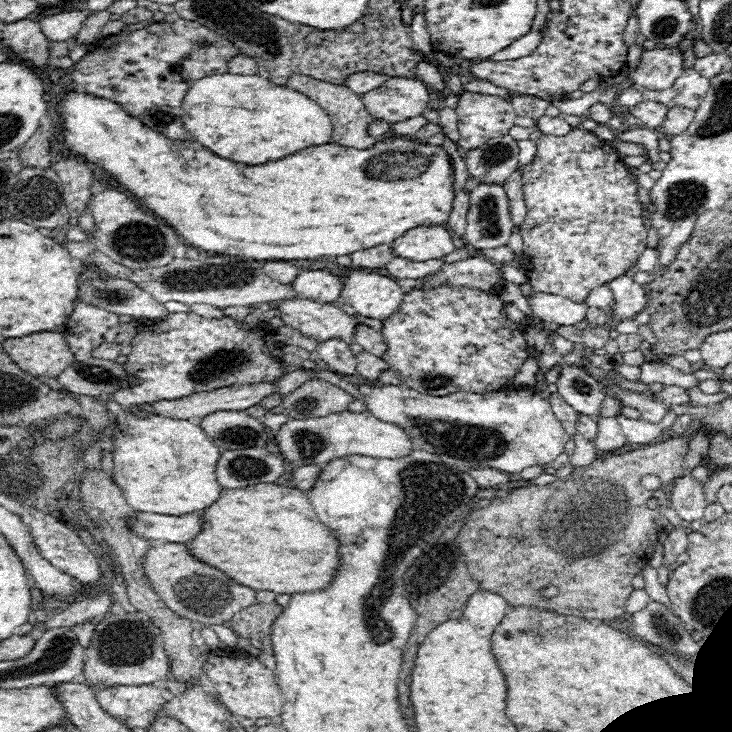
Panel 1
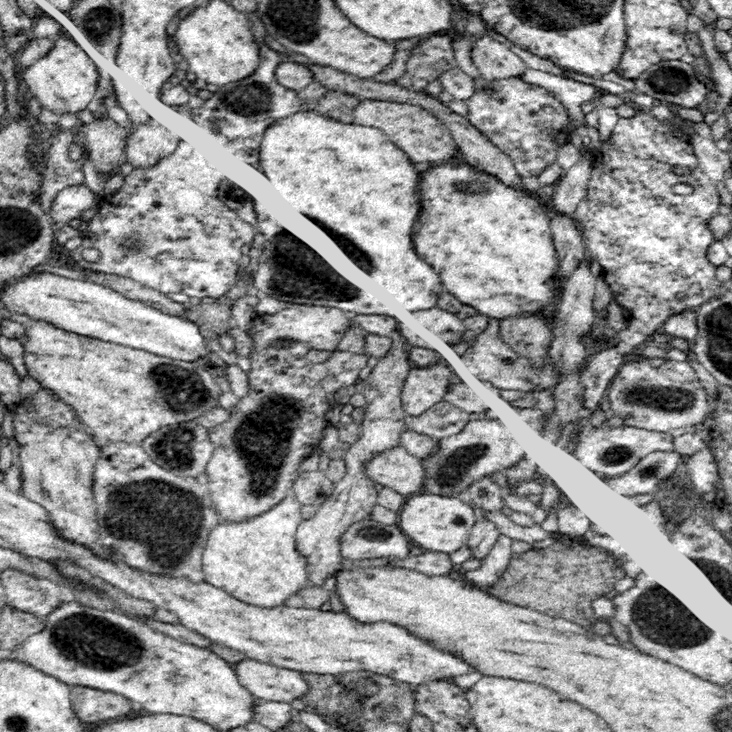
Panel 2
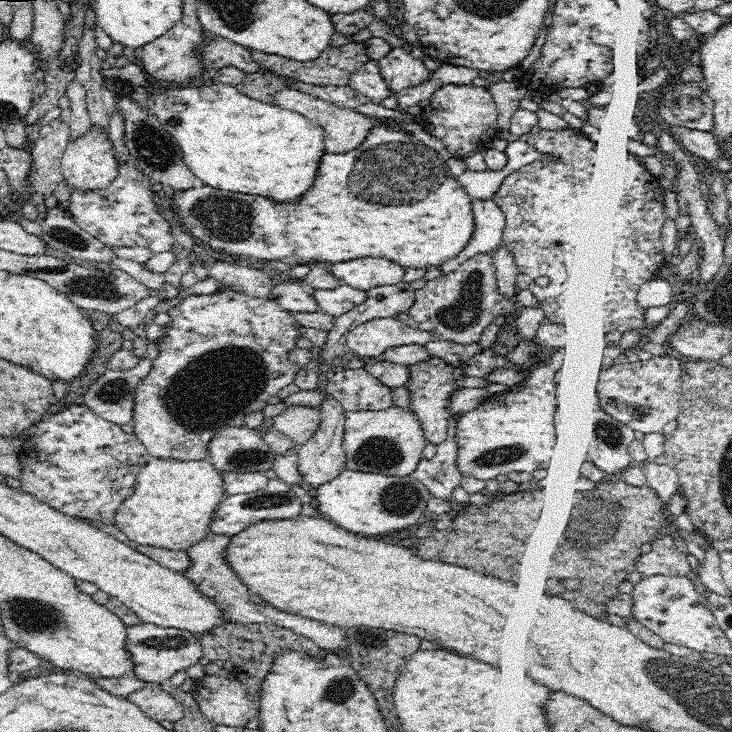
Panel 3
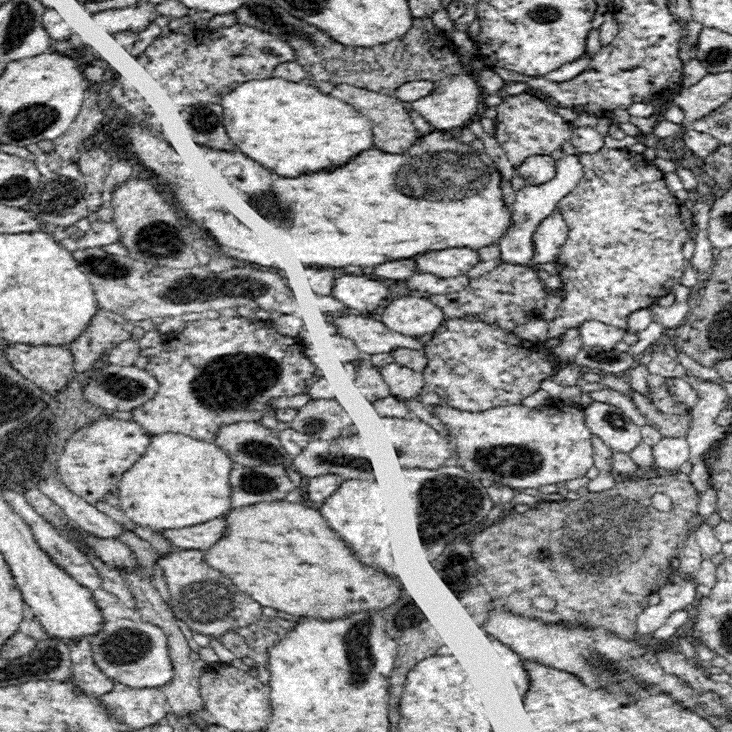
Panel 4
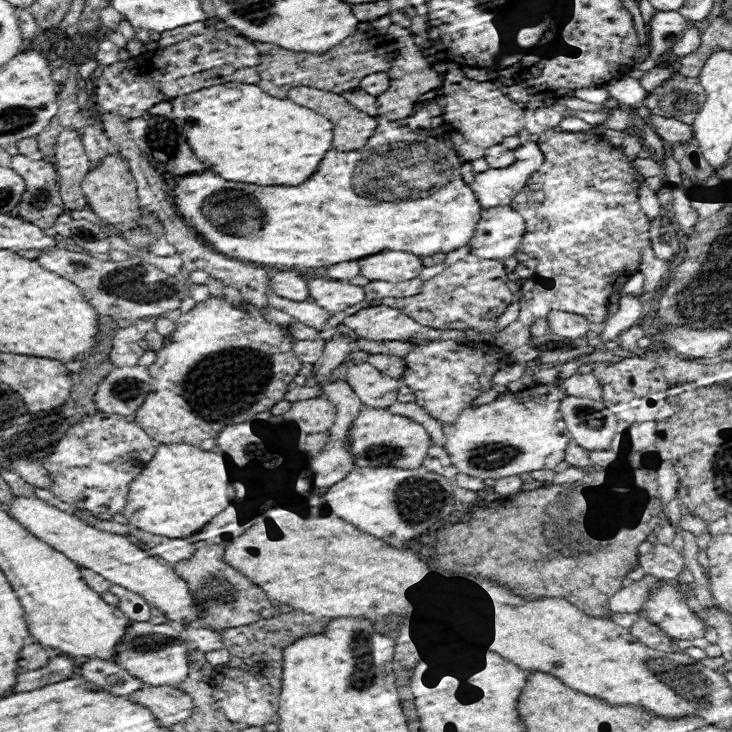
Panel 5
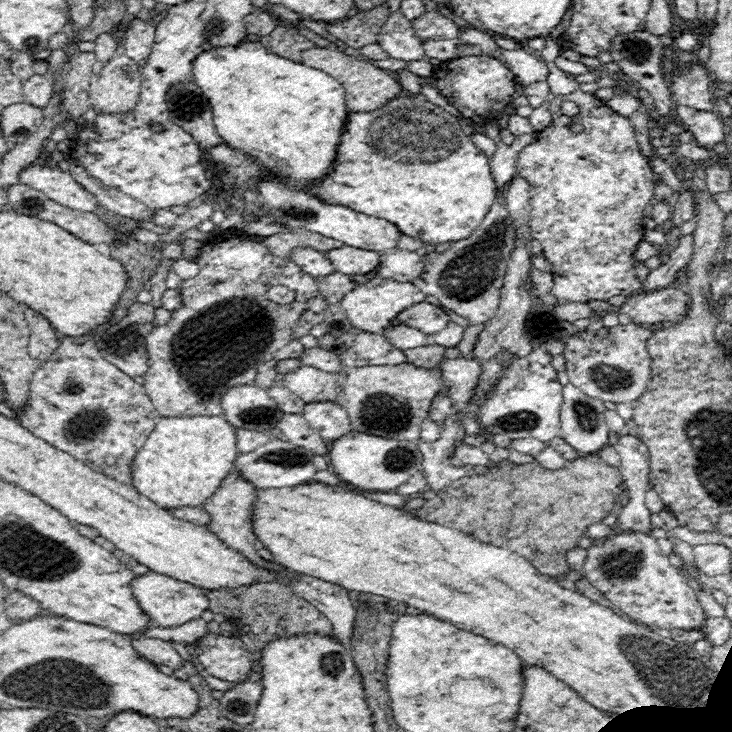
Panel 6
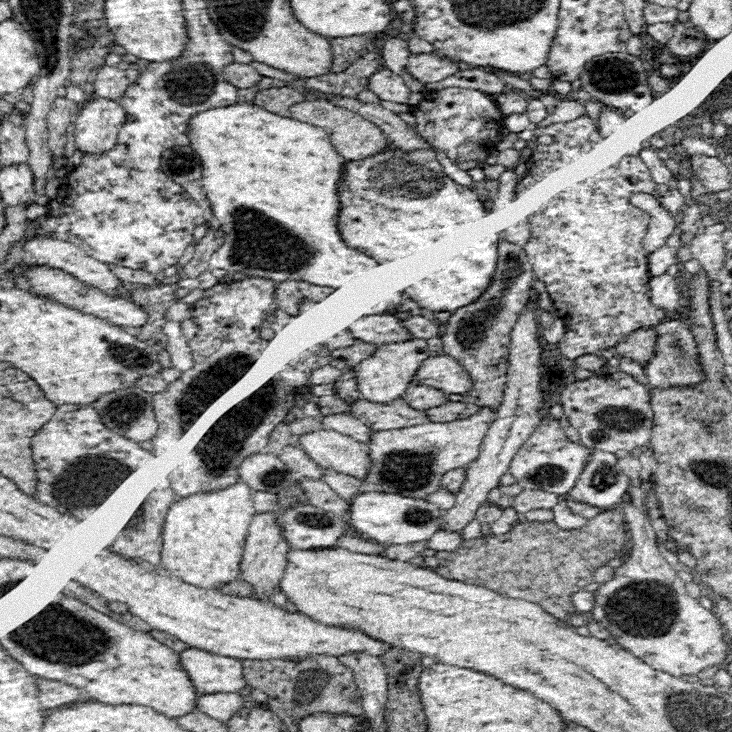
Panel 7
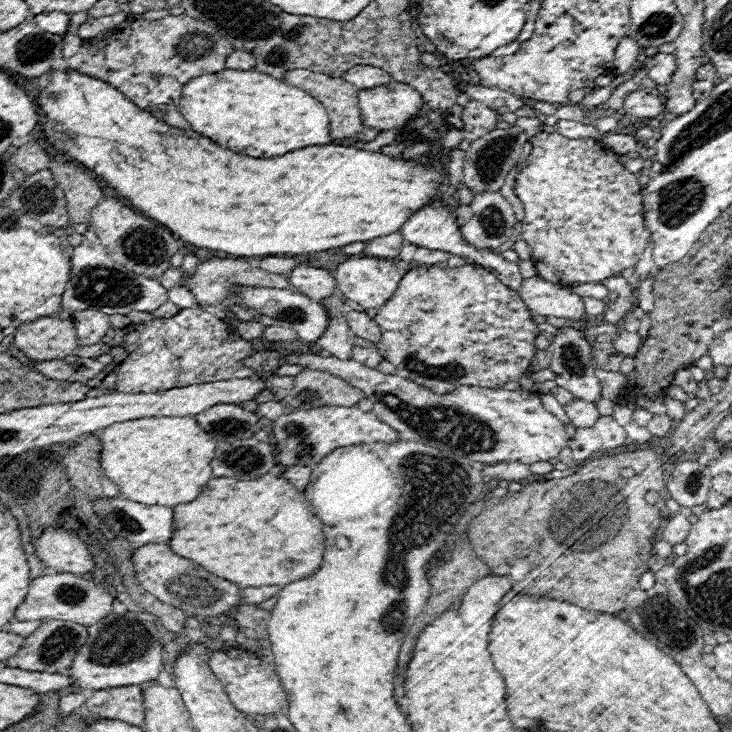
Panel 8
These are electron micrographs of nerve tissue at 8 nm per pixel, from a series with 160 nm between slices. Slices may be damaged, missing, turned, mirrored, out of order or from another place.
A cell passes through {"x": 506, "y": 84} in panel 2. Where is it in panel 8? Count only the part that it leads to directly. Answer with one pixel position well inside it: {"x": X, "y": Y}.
{"x": 478, "y": 118}

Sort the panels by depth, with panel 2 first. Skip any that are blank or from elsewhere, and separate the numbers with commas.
2, 7, 6, 3, 5, 4, 1, 8

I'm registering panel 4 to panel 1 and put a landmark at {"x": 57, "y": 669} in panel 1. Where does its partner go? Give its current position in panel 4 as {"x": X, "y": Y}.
{"x": 49, "y": 666}

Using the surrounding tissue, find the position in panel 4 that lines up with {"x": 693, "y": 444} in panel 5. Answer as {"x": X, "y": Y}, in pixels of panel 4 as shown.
{"x": 720, "y": 468}

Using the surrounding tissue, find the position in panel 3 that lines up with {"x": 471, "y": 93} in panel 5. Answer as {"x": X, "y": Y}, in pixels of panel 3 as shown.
{"x": 458, "y": 91}

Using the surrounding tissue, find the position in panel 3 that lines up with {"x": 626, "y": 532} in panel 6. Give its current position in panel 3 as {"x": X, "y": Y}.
{"x": 654, "y": 565}

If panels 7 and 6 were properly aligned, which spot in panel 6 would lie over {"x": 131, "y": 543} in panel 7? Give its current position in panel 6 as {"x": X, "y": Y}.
{"x": 109, "y": 471}

